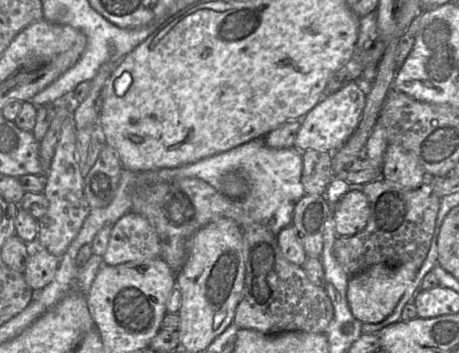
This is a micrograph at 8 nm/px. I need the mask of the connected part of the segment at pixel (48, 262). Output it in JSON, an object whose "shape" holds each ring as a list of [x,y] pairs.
{"shape":[[[37,240],[29,245],[29,258],[24,278],[33,291],[39,291],[52,282],[60,258],[49,253]]]}

